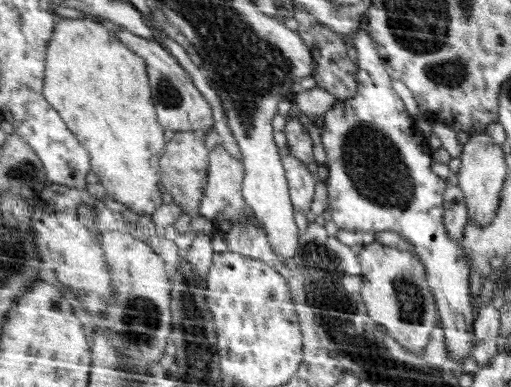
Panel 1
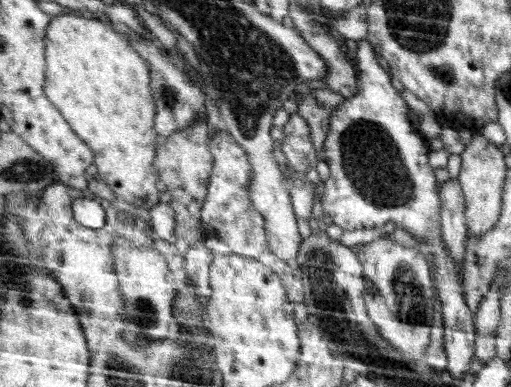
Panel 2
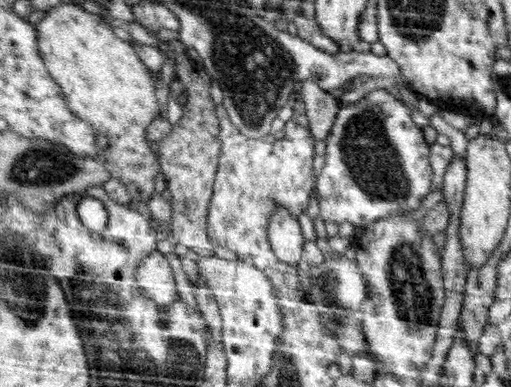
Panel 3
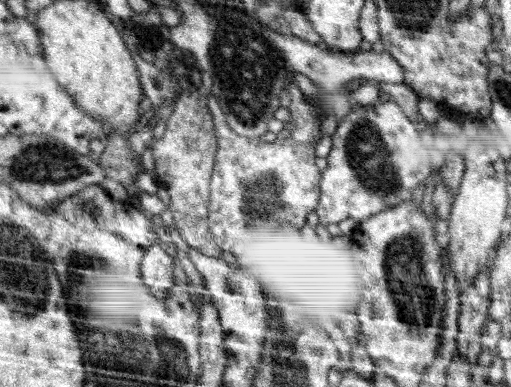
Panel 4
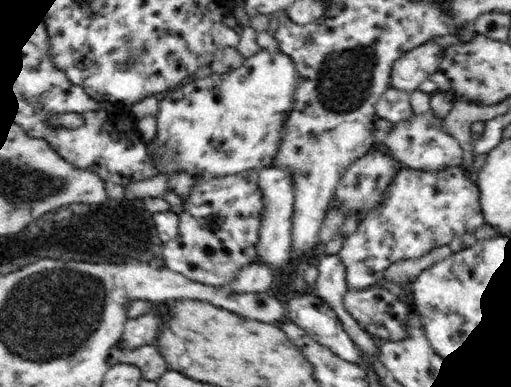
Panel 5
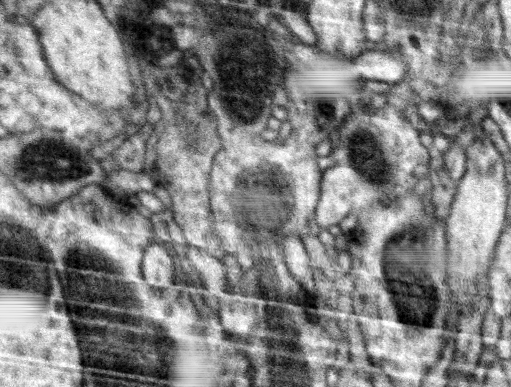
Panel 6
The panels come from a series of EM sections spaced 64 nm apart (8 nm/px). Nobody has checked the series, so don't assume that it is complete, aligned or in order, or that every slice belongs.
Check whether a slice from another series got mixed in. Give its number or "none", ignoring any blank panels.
5

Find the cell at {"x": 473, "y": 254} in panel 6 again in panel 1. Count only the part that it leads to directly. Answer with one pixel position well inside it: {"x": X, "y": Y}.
{"x": 482, "y": 170}

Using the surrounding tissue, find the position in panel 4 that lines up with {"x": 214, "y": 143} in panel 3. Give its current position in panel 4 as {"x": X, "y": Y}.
{"x": 208, "y": 146}

